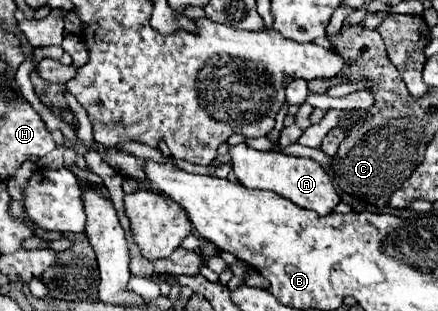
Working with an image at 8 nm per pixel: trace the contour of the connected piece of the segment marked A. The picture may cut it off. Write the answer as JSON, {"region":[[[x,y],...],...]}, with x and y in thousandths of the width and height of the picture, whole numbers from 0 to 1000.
{"region":[[[559,460],[523,473],[527,537],[550,595],[564,608],[610,608],[623,614],[692,672],[715,672],[728,691],[747,691],[774,653],[774,627],[747,563],[747,550],[715,511],[669,505],[642,486],[587,486]]]}

